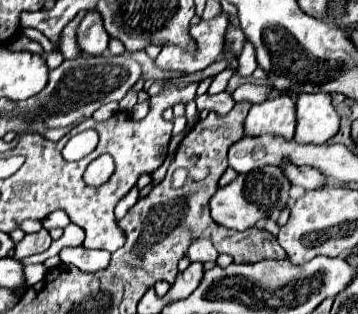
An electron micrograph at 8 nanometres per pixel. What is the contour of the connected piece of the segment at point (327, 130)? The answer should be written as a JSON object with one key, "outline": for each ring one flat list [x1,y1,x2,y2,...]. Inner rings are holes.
{"outline":[[305,93,295,101,297,107,297,143,327,143,339,131,339,115,333,109,331,95]]}

